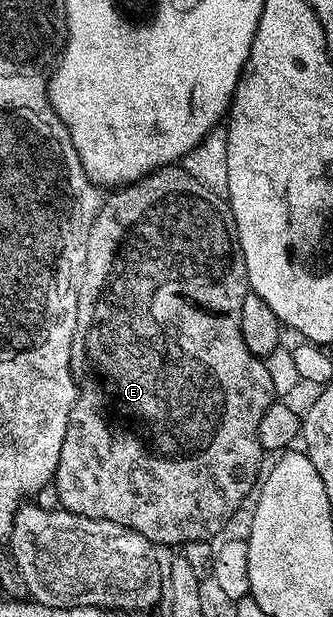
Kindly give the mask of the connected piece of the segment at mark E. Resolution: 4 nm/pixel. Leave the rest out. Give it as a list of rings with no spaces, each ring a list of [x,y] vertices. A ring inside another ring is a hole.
[[[172,165],[169,167],[159,167],[153,173],[149,173],[144,179],[138,179],[136,183],[128,183],[118,189],[112,190],[111,195],[102,200],[99,204],[99,212],[93,221],[93,229],[89,229],[89,241],[87,242],[87,252],[85,253],[85,265],[83,273],[79,280],[79,296],[77,297],[77,329],[73,333],[73,345],[71,346],[71,373],[77,380],[77,394],[75,404],[69,417],[69,425],[65,429],[65,441],[61,441],[61,457],[57,461],[53,488],[55,495],[59,498],[58,506],[62,510],[89,517],[90,519],[100,519],[101,521],[113,521],[117,525],[125,525],[125,529],[133,529],[141,533],[150,543],[160,545],[160,543],[177,543],[184,545],[189,542],[205,542],[214,540],[214,535],[219,535],[227,527],[227,522],[235,515],[235,510],[248,499],[256,490],[257,480],[260,478],[261,470],[259,466],[263,463],[265,450],[258,441],[258,426],[261,424],[261,417],[265,413],[276,393],[273,387],[273,381],[270,380],[269,369],[266,368],[262,358],[255,356],[245,345],[245,338],[242,336],[241,329],[241,307],[245,300],[249,288],[247,286],[247,277],[249,272],[245,269],[245,257],[239,248],[239,238],[235,236],[235,218],[231,216],[231,208],[220,196],[214,195],[201,181],[194,179],[187,170],[181,165]]]

